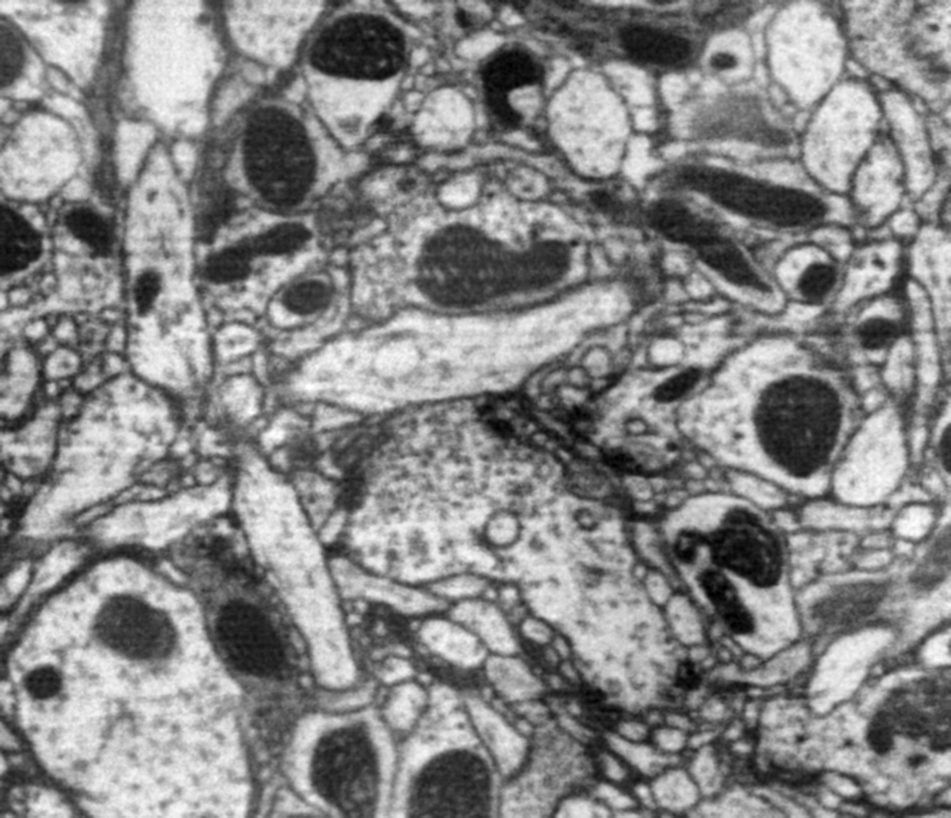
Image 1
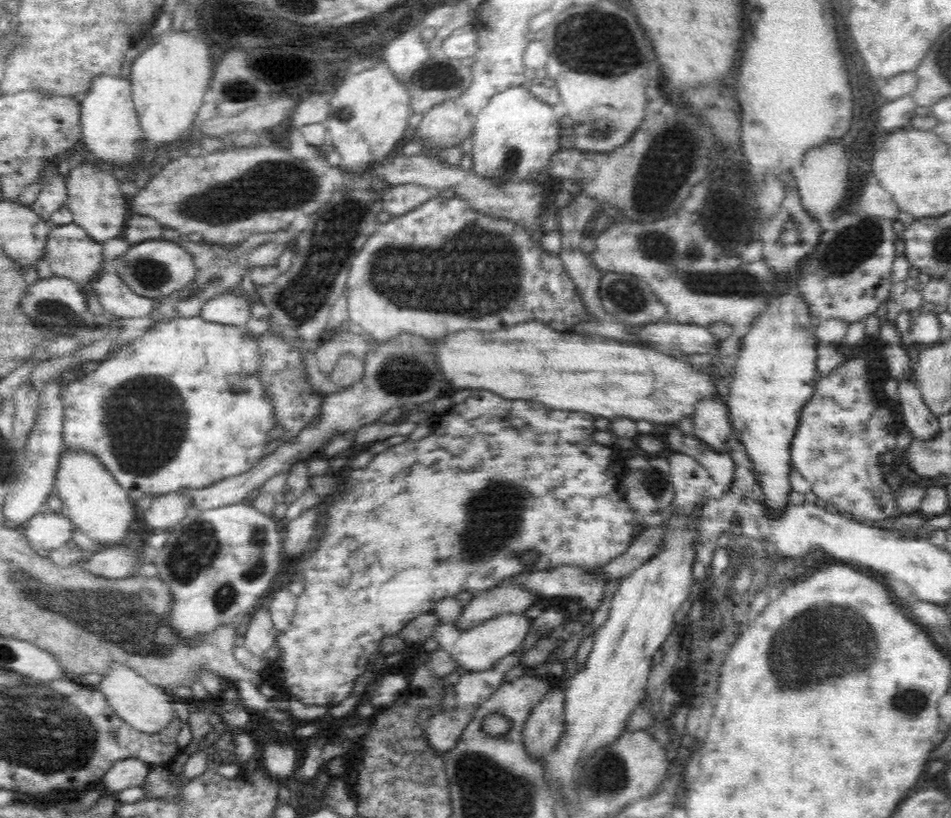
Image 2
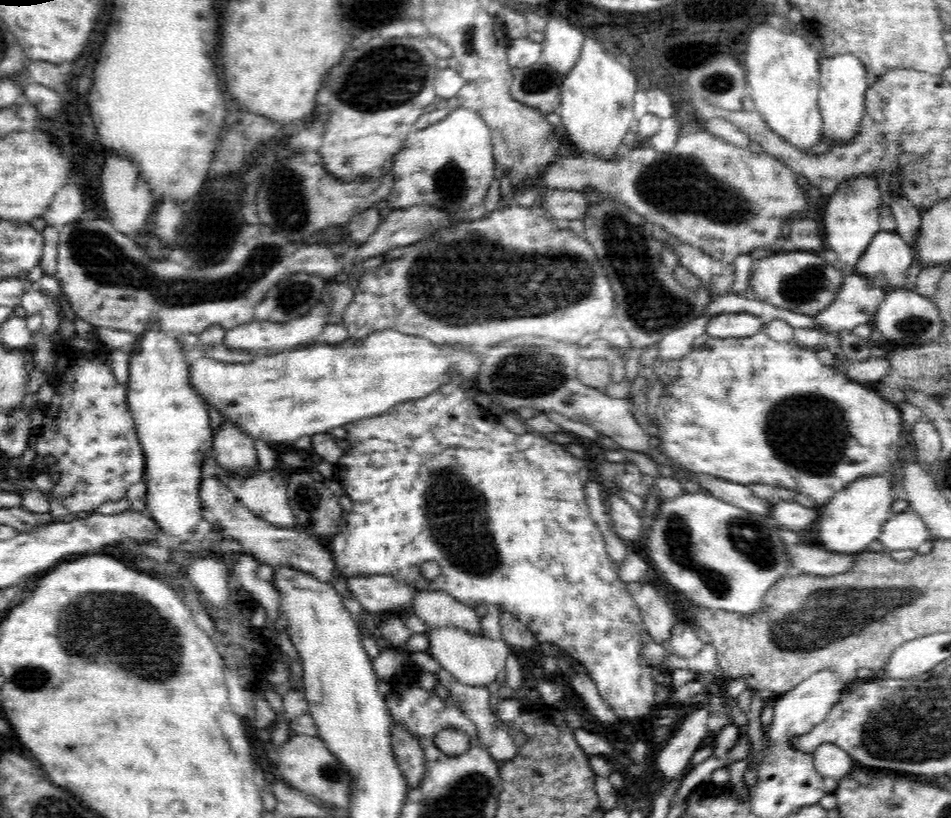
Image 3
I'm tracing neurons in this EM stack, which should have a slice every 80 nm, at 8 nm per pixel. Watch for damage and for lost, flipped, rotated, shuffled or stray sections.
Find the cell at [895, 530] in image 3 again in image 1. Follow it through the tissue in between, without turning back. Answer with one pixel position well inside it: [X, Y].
[915, 522]

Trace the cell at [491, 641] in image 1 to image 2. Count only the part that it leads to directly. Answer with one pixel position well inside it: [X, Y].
[507, 598]

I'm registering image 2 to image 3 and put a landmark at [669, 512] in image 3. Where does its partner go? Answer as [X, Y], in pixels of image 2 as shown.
[262, 526]

